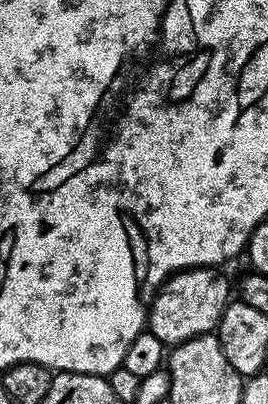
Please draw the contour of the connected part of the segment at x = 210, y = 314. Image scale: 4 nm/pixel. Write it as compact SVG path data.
M213 267L183 269L173 274L153 297L149 307L148 332L155 335L166 347L182 345L204 333L213 333L221 321L223 311L229 306L229 281Z

